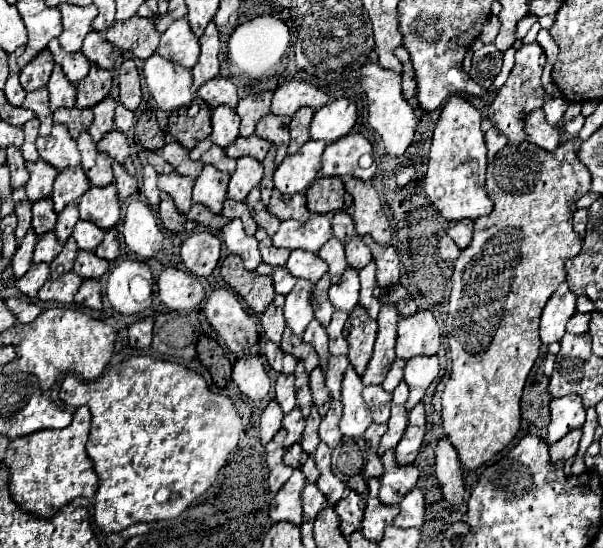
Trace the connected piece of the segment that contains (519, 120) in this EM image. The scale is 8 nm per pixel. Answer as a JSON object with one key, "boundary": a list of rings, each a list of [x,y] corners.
{"boundary":[[[537,42],[531,44],[523,44],[517,54],[515,54],[515,66],[507,78],[507,82],[503,84],[501,90],[497,90],[495,100],[489,104],[489,122],[491,126],[503,134],[511,146],[517,146],[521,142],[527,140],[527,132],[525,132],[525,116],[531,114],[535,108],[543,106],[543,98],[545,98],[545,90],[541,86],[541,72],[545,66],[545,52]]]}

